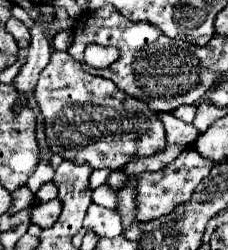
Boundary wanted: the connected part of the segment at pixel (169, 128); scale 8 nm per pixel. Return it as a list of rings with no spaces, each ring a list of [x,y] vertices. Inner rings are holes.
[[[160,113],[160,119],[166,127],[166,149],[152,157],[136,157],[126,167],[124,173],[136,175],[142,171],[155,172],[171,163],[186,147],[195,143],[200,133],[192,123],[176,119],[172,113]]]

